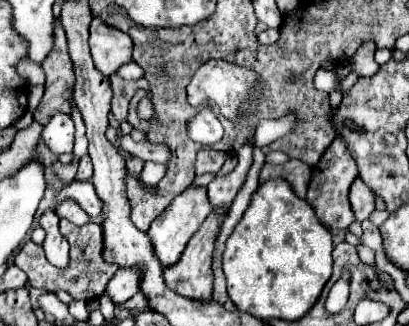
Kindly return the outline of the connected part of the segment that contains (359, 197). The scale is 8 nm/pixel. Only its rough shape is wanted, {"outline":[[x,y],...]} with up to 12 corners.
{"outline":[[362,179],[350,187],[350,205],[356,221],[374,211],[374,193]]}

